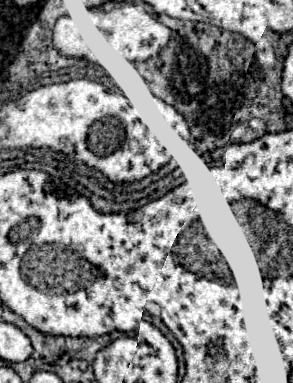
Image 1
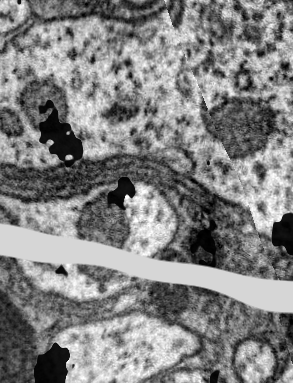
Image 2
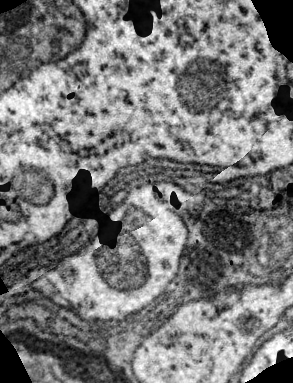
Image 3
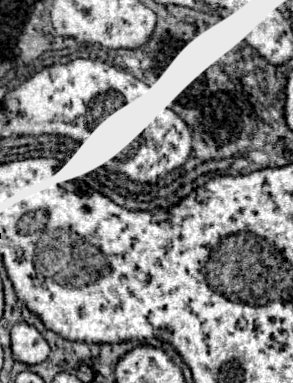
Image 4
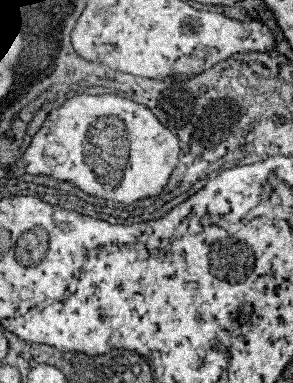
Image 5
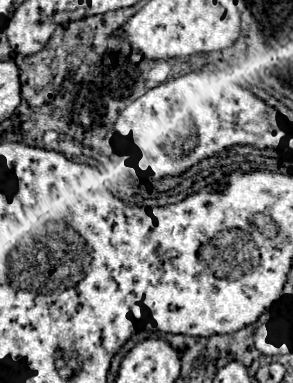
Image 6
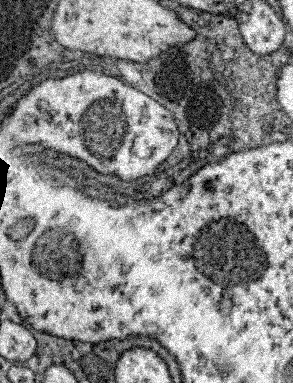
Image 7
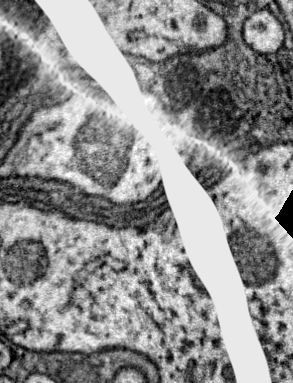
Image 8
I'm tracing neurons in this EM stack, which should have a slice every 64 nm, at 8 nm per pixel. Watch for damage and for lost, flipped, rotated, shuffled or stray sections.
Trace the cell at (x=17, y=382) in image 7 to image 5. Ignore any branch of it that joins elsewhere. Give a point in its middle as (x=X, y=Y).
(x=8, y=377)

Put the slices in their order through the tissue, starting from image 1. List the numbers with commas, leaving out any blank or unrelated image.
1, 4, 6, 7, 2, 8, 3, 5

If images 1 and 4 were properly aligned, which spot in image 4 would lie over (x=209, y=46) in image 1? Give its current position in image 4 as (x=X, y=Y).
(x=189, y=31)

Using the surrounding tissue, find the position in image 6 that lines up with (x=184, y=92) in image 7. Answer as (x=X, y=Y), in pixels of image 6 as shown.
(x=107, y=94)

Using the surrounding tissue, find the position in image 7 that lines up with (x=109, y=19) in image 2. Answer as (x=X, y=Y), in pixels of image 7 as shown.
(x=110, y=341)

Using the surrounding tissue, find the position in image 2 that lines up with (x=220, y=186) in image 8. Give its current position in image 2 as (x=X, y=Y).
(x=199, y=176)

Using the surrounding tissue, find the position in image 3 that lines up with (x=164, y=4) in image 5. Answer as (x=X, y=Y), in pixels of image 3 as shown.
(x=235, y=358)

